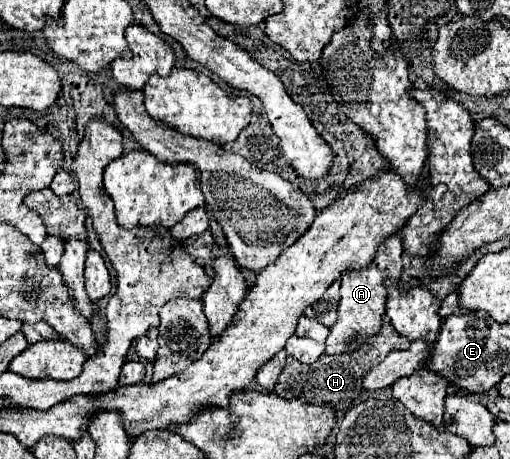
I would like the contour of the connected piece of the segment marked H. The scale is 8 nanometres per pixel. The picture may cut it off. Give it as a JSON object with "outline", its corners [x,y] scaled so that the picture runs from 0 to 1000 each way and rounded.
{"outline":[[[755,702],[720,749],[712,749],[704,763],[684,767],[684,771],[665,771],[665,776],[641,776],[633,771],[622,789],[614,793],[590,793],[586,784],[563,776],[559,802],[547,819],[547,832],[539,837],[535,854],[547,858],[551,867],[586,867],[606,880],[625,880],[625,885],[645,885],[657,898],[676,898],[688,889],[688,876],[704,867],[708,854],[708,824],[720,806],[739,797],[763,767],[771,763],[798,763],[802,741],[786,732],[763,702]]]}

